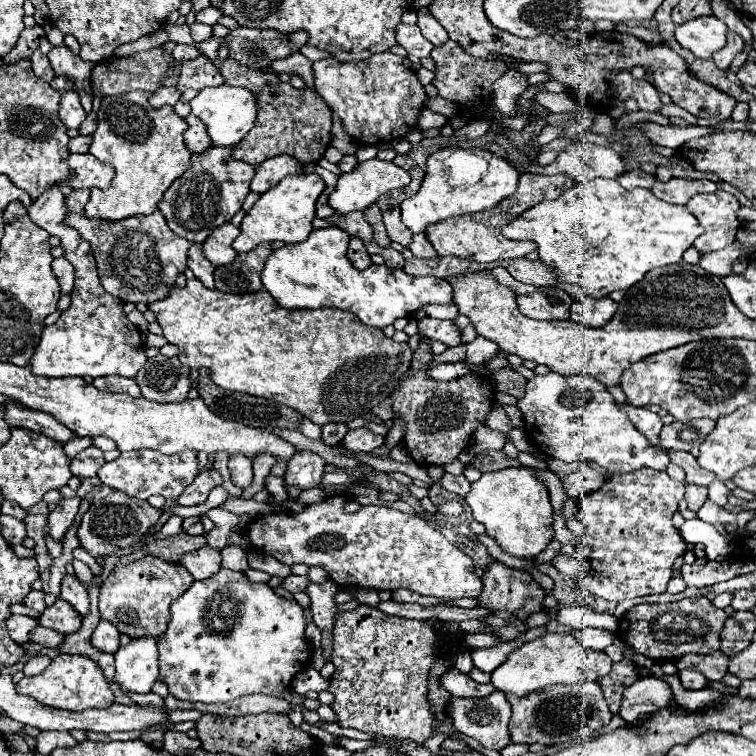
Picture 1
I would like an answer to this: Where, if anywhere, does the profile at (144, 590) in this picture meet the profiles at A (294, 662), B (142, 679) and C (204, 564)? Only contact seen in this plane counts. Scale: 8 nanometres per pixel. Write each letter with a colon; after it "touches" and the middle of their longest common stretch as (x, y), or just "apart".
A: touches (170, 611)
B: touches (144, 637)
C: touches (187, 571)

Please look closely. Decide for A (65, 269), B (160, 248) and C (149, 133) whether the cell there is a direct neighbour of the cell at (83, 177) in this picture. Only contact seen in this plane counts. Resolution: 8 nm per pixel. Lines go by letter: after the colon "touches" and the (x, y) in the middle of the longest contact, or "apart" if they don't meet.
A: apart
B: touches (81, 188)
C: touches (110, 166)

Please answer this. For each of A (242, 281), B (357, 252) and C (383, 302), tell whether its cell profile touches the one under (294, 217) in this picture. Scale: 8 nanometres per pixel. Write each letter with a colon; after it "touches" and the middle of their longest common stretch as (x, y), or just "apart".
A: touches (253, 248)
B: apart
C: touches (300, 241)

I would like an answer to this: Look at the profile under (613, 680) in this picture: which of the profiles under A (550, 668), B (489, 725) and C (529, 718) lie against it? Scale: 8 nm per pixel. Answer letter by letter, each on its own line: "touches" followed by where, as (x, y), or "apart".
A: touches (609, 671)
B: apart
C: touches (606, 701)

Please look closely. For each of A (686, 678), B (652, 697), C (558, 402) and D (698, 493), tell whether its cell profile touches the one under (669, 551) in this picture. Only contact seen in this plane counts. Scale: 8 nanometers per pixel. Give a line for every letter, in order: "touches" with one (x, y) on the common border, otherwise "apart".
A: apart
B: apart
C: touches (639, 469)
D: touches (684, 491)

